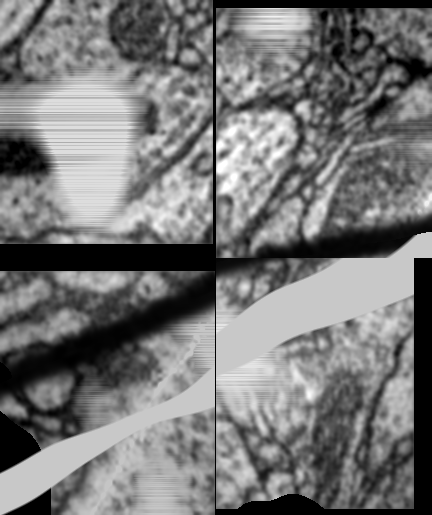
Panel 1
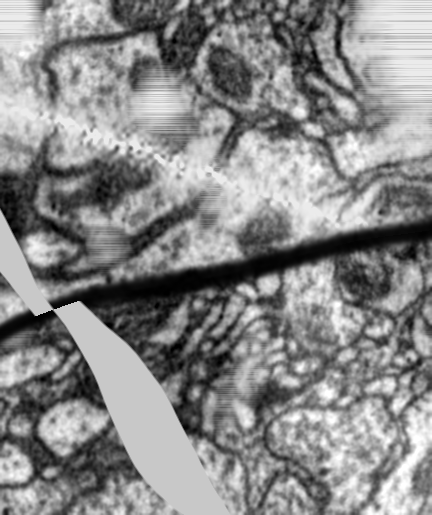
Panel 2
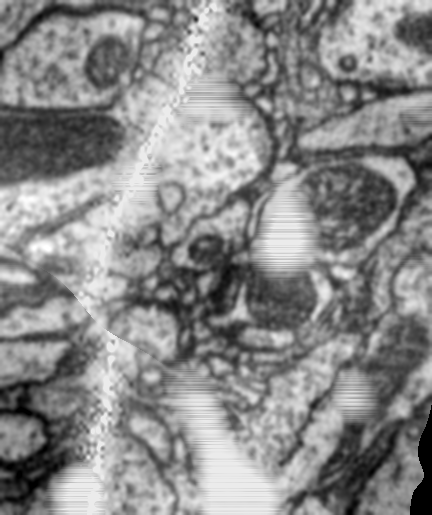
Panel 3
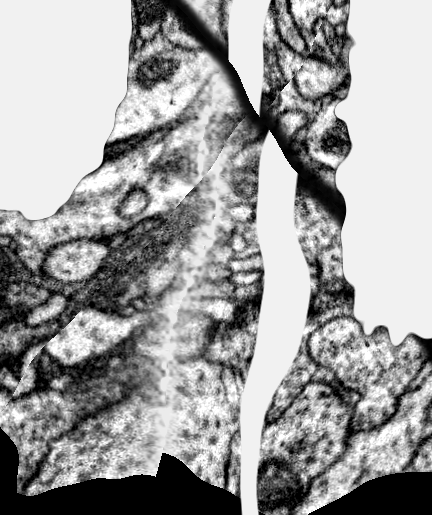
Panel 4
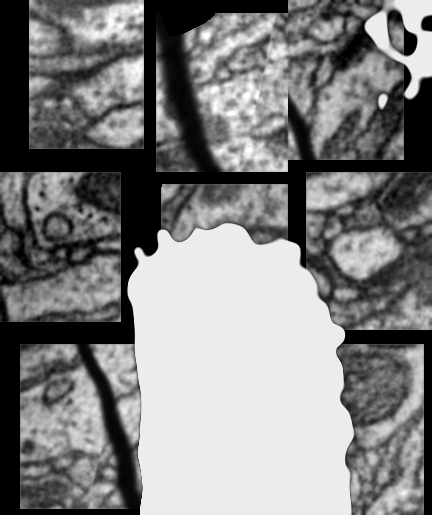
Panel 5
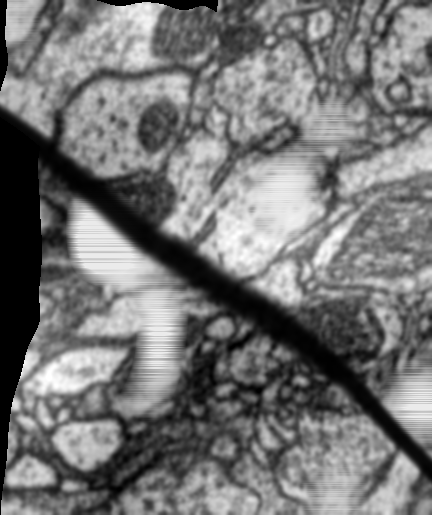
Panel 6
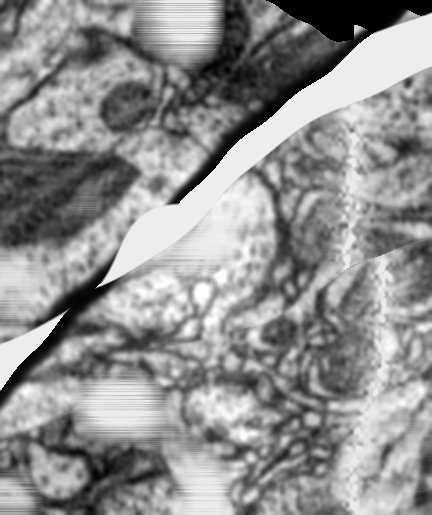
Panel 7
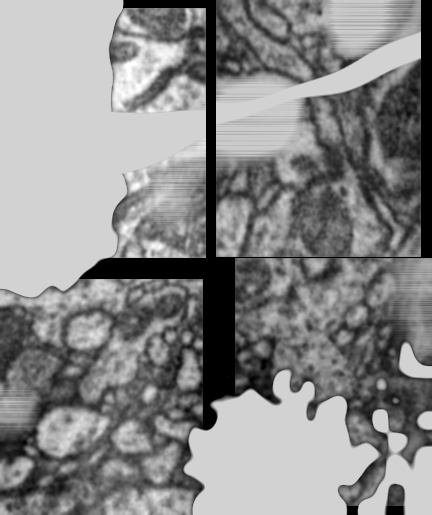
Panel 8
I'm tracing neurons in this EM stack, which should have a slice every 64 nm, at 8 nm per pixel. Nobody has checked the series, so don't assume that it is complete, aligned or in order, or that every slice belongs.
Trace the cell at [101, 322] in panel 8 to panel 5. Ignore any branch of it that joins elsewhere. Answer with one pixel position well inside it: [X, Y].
[119, 129]

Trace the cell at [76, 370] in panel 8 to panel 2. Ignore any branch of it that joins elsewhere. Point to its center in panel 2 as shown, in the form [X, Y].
[74, 359]

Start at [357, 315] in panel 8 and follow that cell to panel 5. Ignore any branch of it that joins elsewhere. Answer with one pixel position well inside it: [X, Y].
[301, 0]

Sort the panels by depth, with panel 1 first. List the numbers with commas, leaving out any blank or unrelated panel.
1, 7, 3, 6, 5, 2, 4, 8

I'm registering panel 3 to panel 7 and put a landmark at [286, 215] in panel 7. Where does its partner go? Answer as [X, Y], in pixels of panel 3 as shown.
[270, 140]

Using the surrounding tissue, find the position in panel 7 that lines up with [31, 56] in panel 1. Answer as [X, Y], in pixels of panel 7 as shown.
[18, 122]

